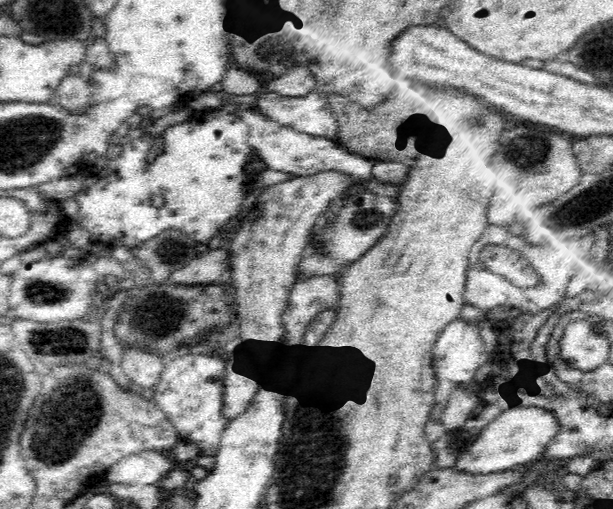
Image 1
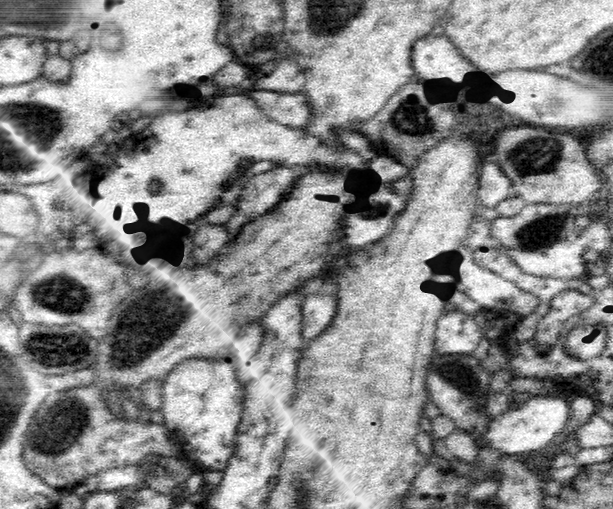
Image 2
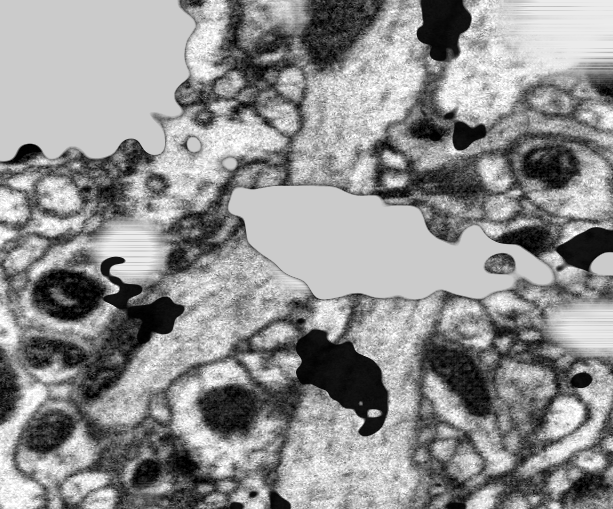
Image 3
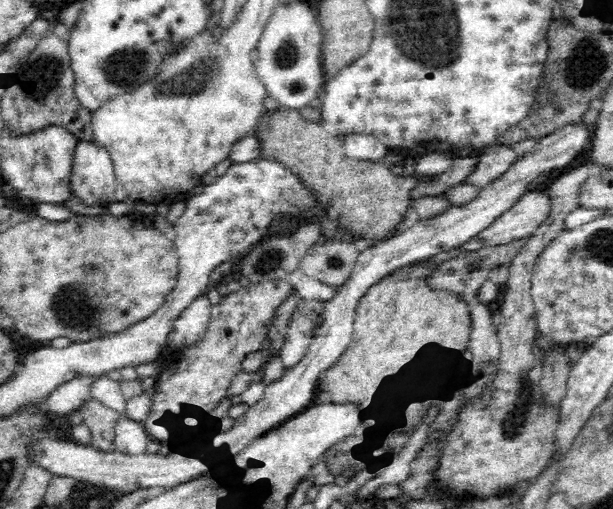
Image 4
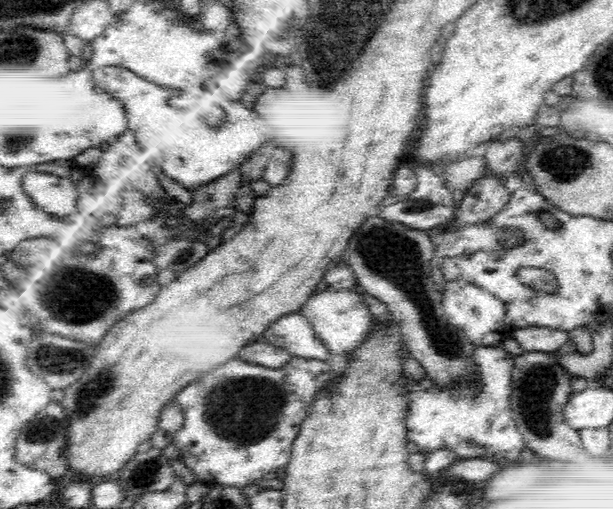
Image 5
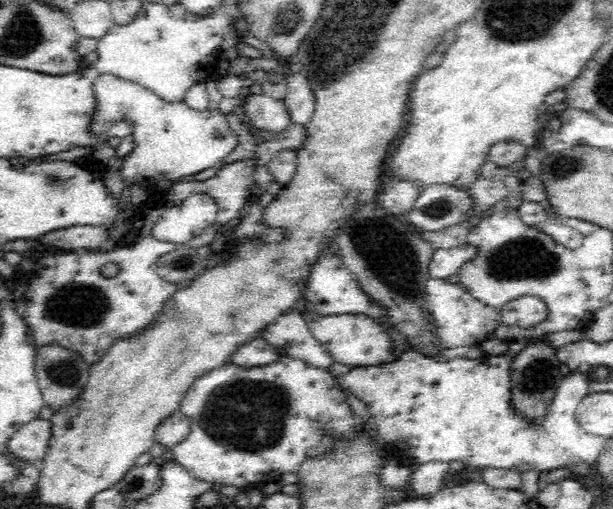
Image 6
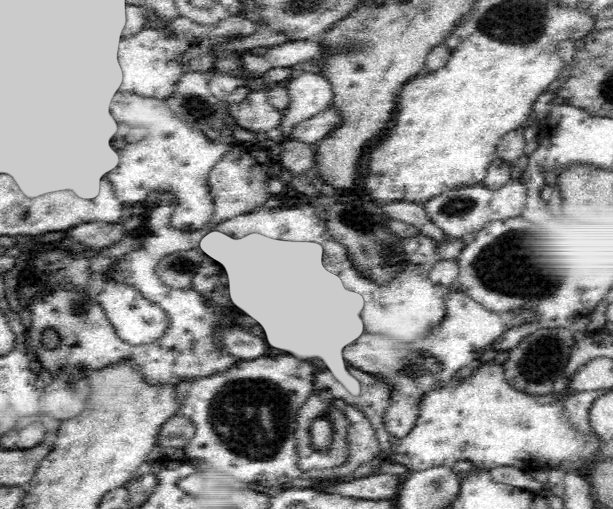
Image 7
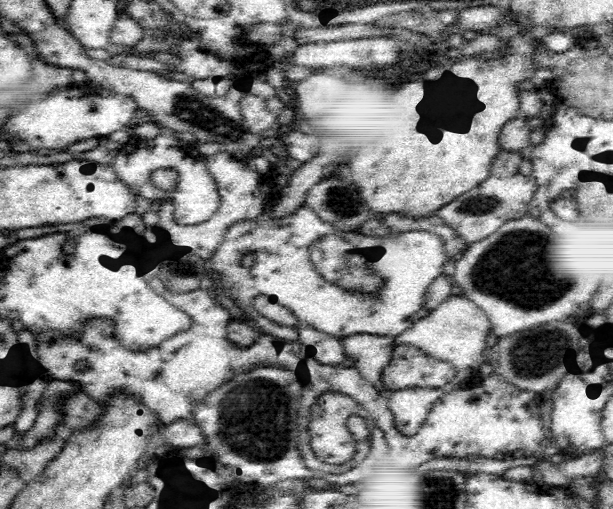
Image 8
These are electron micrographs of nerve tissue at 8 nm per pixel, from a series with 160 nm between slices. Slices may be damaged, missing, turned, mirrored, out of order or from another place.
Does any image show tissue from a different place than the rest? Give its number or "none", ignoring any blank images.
4

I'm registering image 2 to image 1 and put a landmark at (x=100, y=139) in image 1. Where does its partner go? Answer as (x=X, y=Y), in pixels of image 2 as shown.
(x=91, y=131)

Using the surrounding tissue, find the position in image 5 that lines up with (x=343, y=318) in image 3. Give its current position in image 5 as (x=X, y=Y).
(x=347, y=313)

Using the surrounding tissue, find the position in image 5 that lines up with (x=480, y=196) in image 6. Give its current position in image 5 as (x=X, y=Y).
(x=484, y=191)

